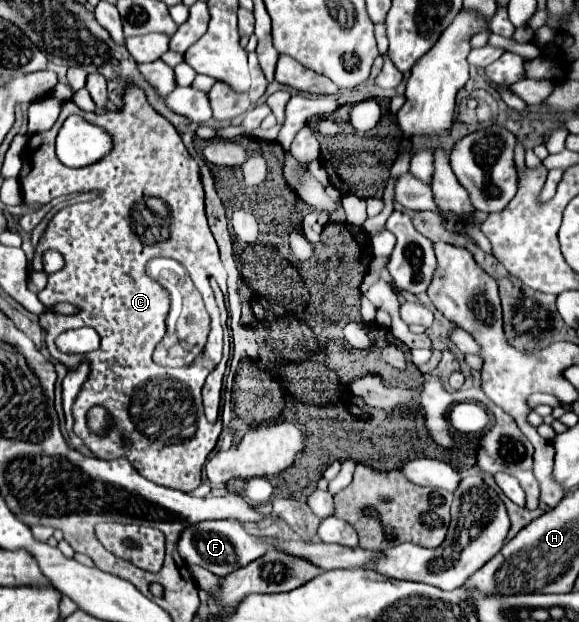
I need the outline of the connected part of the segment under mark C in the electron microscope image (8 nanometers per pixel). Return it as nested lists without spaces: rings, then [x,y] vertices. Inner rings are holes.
[[[132,86],[126,90],[124,108],[120,112],[84,116],[112,136],[112,152],[100,162],[78,170],[64,166],[54,154],[54,138],[60,124],[70,114],[84,116],[84,112],[68,100],[58,122],[50,130],[28,138],[28,154],[18,180],[26,204],[46,204],[52,198],[82,190],[102,190],[92,202],[60,210],[52,218],[52,226],[42,234],[32,258],[32,270],[42,270],[42,254],[48,248],[56,248],[66,260],[66,266],[50,274],[46,288],[38,292],[40,302],[46,306],[70,302],[80,308],[74,316],[52,312],[40,316],[40,326],[46,332],[46,346],[52,358],[64,366],[80,366],[84,360],[90,360],[90,378],[72,407],[74,434],[96,458],[116,460],[126,456],[138,474],[150,482],[180,492],[192,492],[200,486],[202,466],[222,430],[222,422],[212,424],[206,420],[200,396],[206,376],[222,358],[220,312],[210,286],[212,266],[222,266],[222,262],[206,222],[200,170],[184,148],[176,128],[148,104],[140,88]],[[156,256],[174,258],[188,270],[212,318],[208,342],[200,358],[190,364],[190,370],[162,368],[152,360],[156,344],[166,334],[164,320],[170,309],[166,289],[144,272],[146,262]],[[82,326],[90,326],[102,336],[100,350],[96,350],[96,354],[62,354],[54,344],[56,336]],[[92,406],[104,406],[112,416],[106,434],[90,432],[88,410]],[[124,436],[132,446],[124,446]]]

